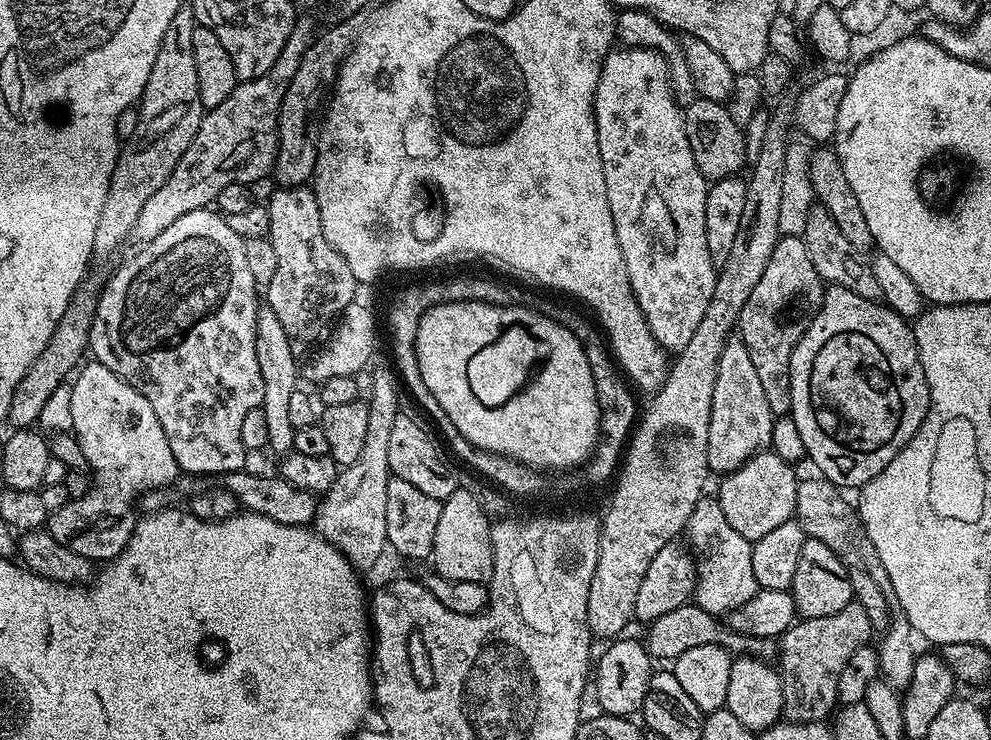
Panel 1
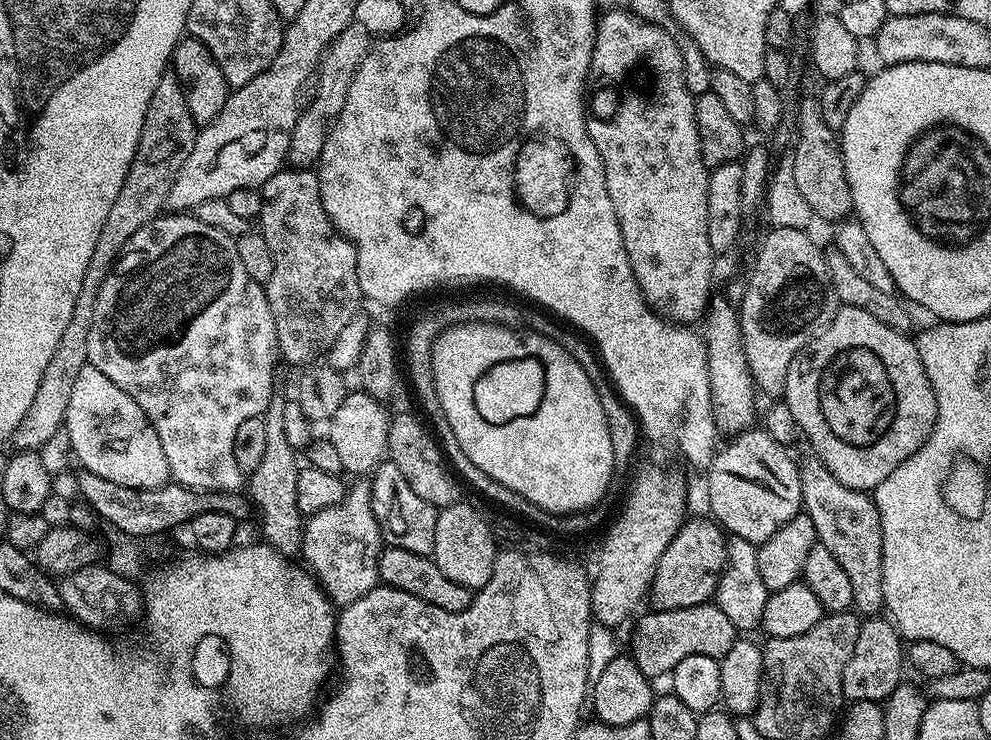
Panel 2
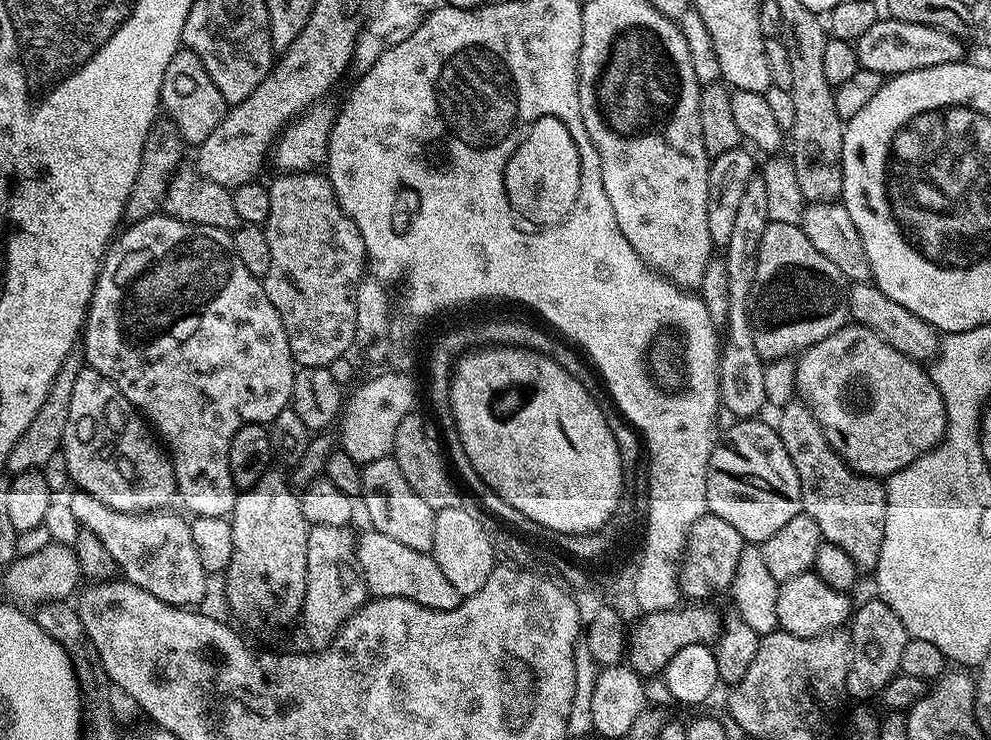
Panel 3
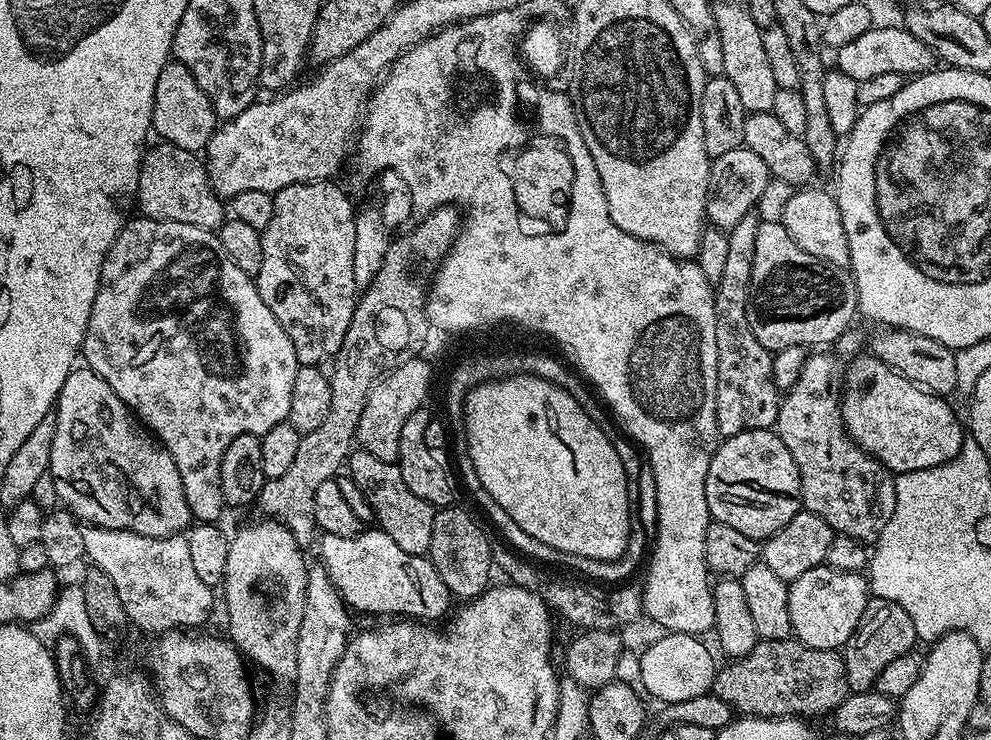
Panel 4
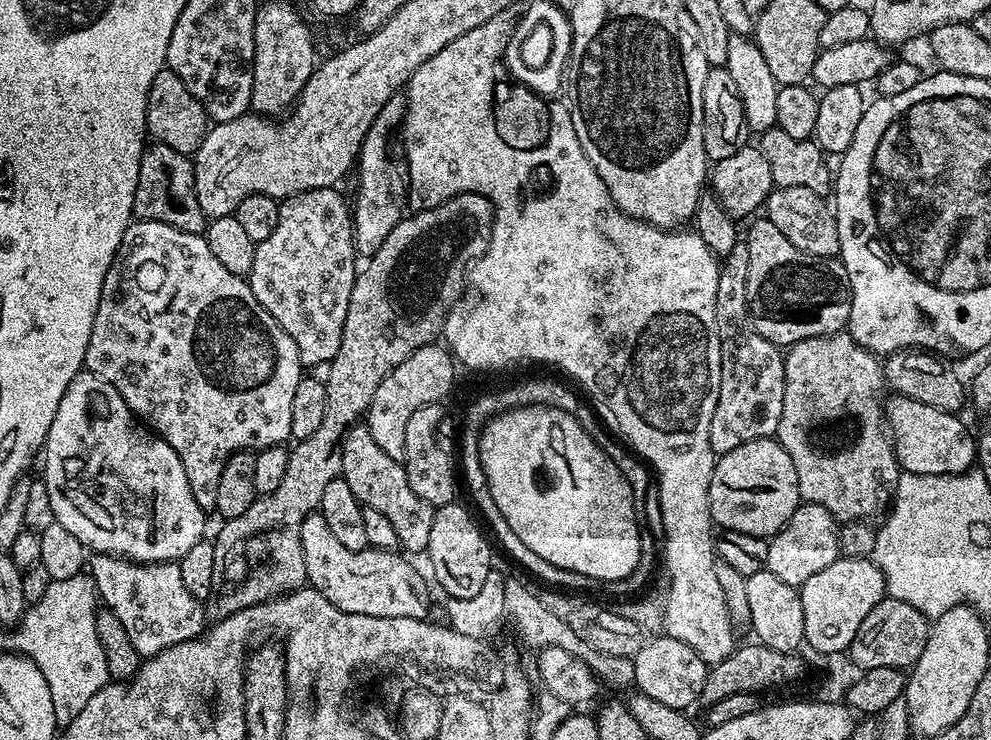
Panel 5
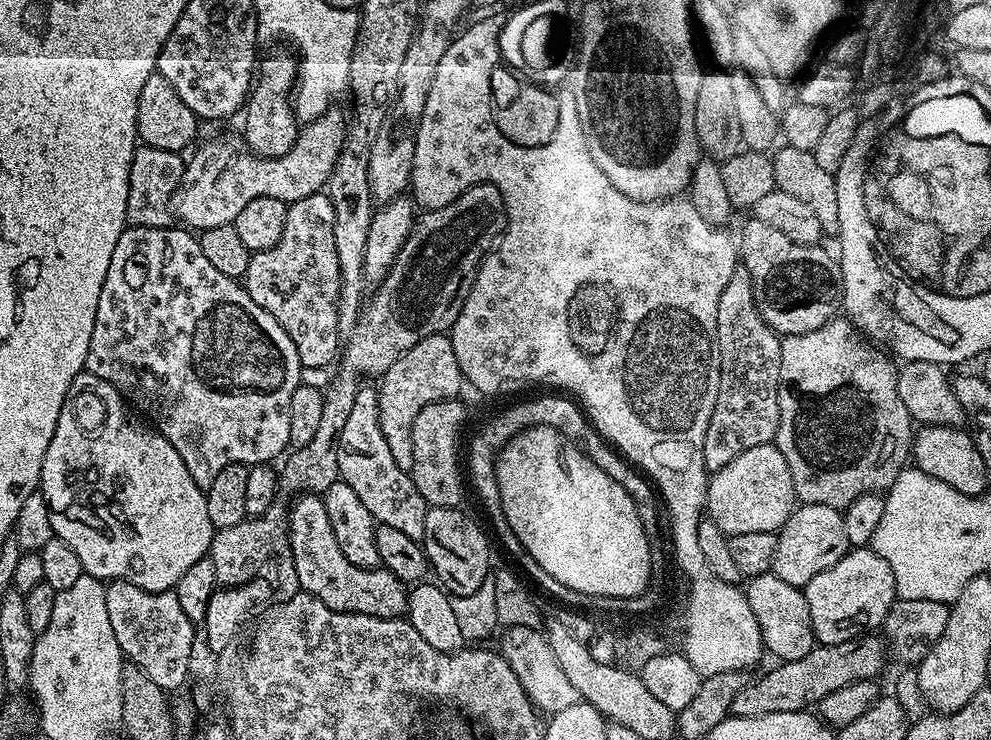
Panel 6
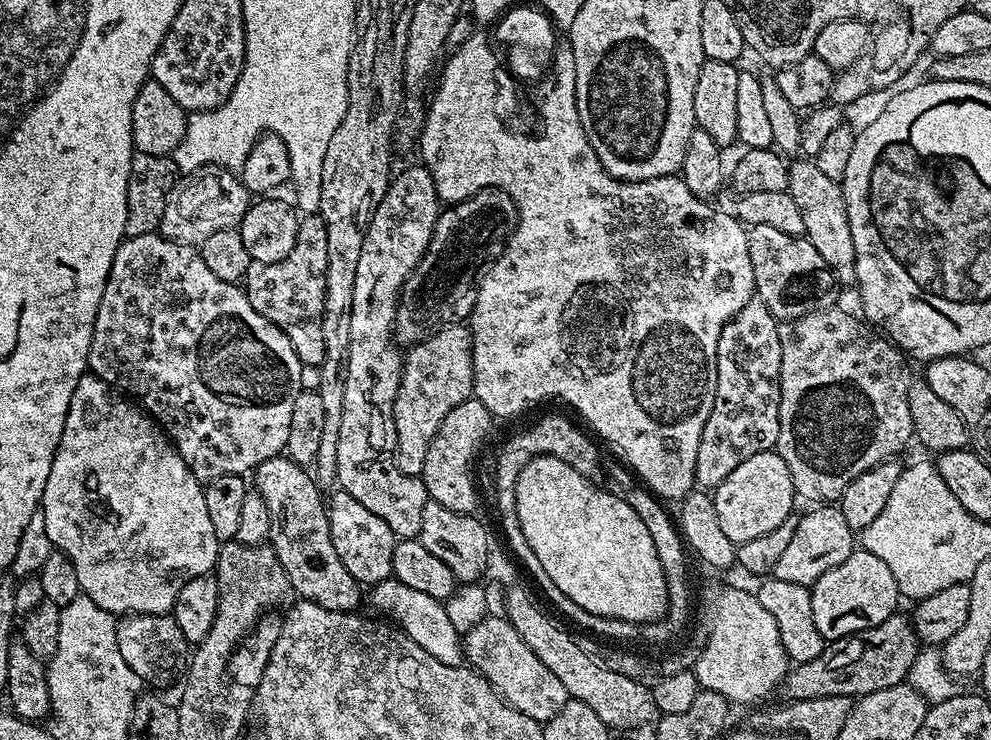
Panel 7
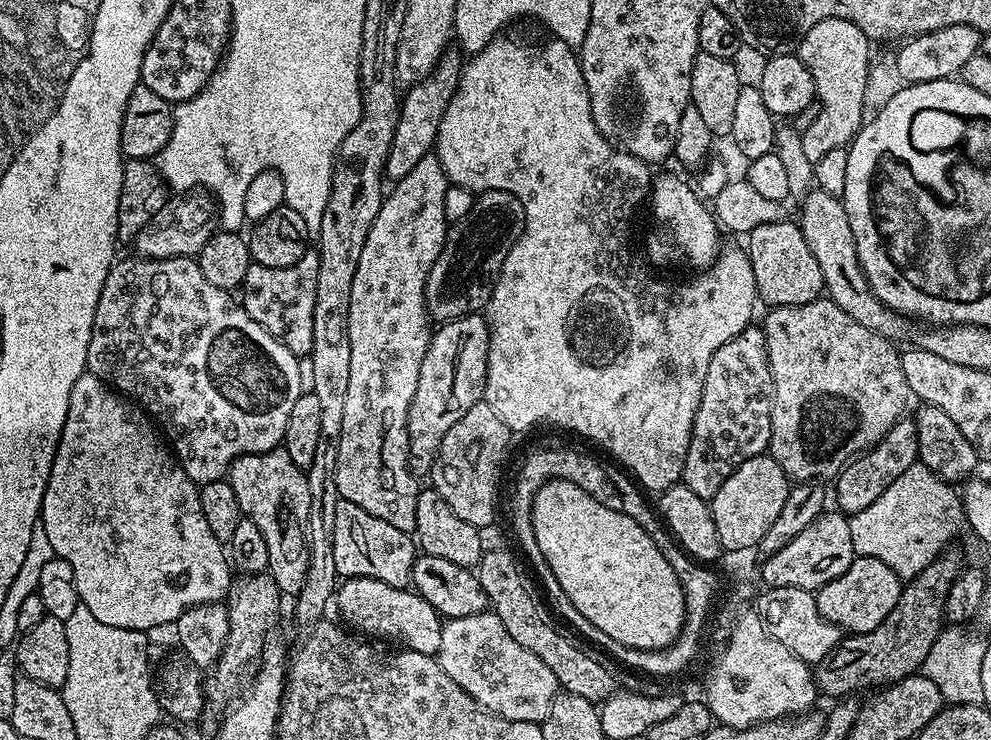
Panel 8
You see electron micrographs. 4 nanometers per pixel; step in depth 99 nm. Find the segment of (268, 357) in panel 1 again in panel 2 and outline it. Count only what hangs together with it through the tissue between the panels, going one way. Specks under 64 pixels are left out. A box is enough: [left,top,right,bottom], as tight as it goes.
[246,395,302,554]

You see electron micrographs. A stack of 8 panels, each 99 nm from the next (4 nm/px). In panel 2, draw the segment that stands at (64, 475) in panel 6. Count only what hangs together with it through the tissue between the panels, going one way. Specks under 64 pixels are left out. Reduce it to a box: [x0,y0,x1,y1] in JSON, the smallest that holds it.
[63,363,172,488]

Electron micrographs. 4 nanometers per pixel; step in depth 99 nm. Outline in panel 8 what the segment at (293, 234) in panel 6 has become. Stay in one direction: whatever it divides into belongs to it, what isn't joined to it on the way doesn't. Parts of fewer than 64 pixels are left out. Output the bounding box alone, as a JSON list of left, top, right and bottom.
[242,250,319,357]

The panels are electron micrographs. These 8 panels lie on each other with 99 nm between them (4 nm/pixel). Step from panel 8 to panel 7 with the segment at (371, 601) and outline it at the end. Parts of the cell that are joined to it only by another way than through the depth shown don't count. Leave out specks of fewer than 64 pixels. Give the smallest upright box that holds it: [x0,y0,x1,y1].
[371,578,462,667]

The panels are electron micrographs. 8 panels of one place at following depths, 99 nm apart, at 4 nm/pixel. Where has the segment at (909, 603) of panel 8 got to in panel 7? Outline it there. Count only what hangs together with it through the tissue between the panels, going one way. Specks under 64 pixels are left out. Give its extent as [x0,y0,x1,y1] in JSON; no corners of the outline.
[782,614,918,700]

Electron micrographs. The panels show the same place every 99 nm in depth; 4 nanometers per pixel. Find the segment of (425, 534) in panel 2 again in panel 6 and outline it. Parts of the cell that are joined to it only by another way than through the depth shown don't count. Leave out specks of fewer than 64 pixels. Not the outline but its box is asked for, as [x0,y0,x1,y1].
[338,386,429,542]

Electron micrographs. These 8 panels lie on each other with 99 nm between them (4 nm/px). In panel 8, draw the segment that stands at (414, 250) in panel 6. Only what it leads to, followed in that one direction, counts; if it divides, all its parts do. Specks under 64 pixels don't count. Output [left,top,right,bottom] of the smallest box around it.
[424,190,526,322]

